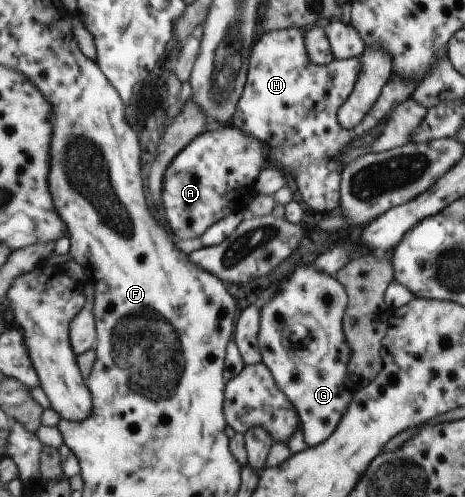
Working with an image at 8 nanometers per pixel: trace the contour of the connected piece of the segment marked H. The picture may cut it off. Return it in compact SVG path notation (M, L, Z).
M291 27L264 32L257 46L254 46L253 55L250 58L249 81L246 82L245 93L238 102L237 112L234 113L231 123L232 126L238 126L238 130L242 130L244 134L260 140L262 144L268 144L270 146L268 148L270 150L269 166L273 165L282 169L289 182L295 183L295 190L300 192L302 202L322 214L328 214L332 210L336 211L341 204L340 174L343 173L338 156L348 150L348 144L354 138L372 130L372 126L376 126L392 108L411 99L417 90L416 81L393 73L384 84L378 104L373 106L358 126L346 130L338 123L337 112L353 92L361 70L360 57L345 60L334 59L330 66L313 64L308 57L304 31L298 28Z

